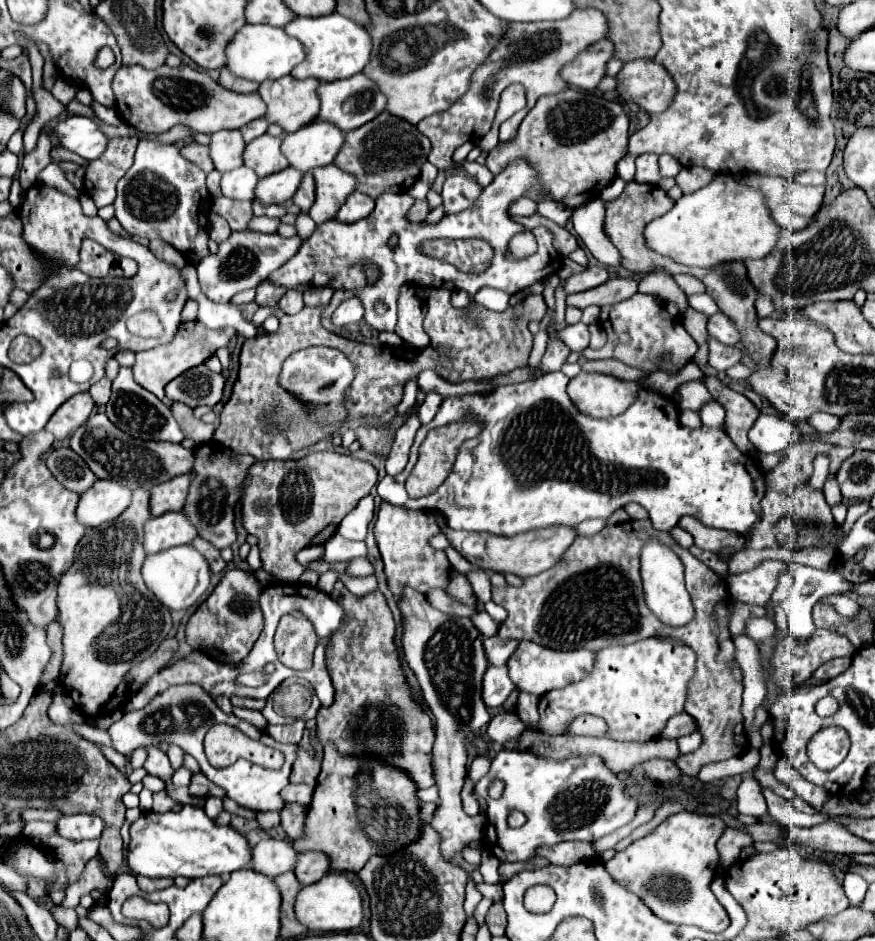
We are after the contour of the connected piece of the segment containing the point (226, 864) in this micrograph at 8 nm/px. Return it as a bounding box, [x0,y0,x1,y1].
[126,805,250,877]

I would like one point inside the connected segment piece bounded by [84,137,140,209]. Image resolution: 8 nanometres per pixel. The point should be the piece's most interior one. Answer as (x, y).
(101, 177)

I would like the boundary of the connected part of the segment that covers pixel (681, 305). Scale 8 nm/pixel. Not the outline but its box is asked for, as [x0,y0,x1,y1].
[642,269,690,317]

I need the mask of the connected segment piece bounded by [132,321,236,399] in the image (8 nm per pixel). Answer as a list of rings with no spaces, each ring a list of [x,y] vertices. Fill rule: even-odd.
[[[190,321],[190,323],[182,323],[174,341],[156,347],[152,351],[144,351],[136,355],[136,365],[134,369],[134,379],[138,385],[142,385],[144,389],[148,389],[150,393],[154,393],[158,399],[164,399],[164,387],[166,383],[170,383],[172,379],[176,379],[178,375],[182,375],[184,371],[204,363],[210,355],[216,353],[216,349],[226,347],[230,337],[236,335],[236,331],[232,327],[226,329],[208,329],[198,321]]]

